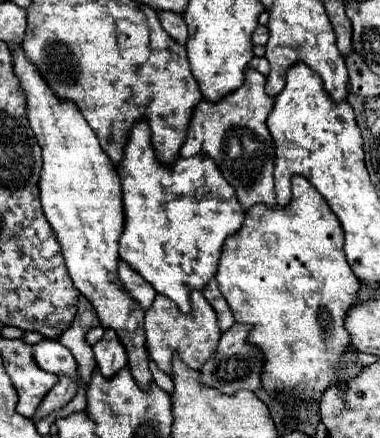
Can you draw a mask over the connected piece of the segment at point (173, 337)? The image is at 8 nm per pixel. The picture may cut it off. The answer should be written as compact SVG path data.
M200 291L192 293L192 311L188 315L180 313L180 309L168 297L156 295L152 307L146 311L144 329L146 329L146 347L152 355L152 361L158 365L160 371L164 371L168 376L173 351L178 352L180 359L190 369L198 371L204 365L204 361L214 355L214 349L220 339L216 313L214 313L214 309L210 309L210 303L202 297Z

